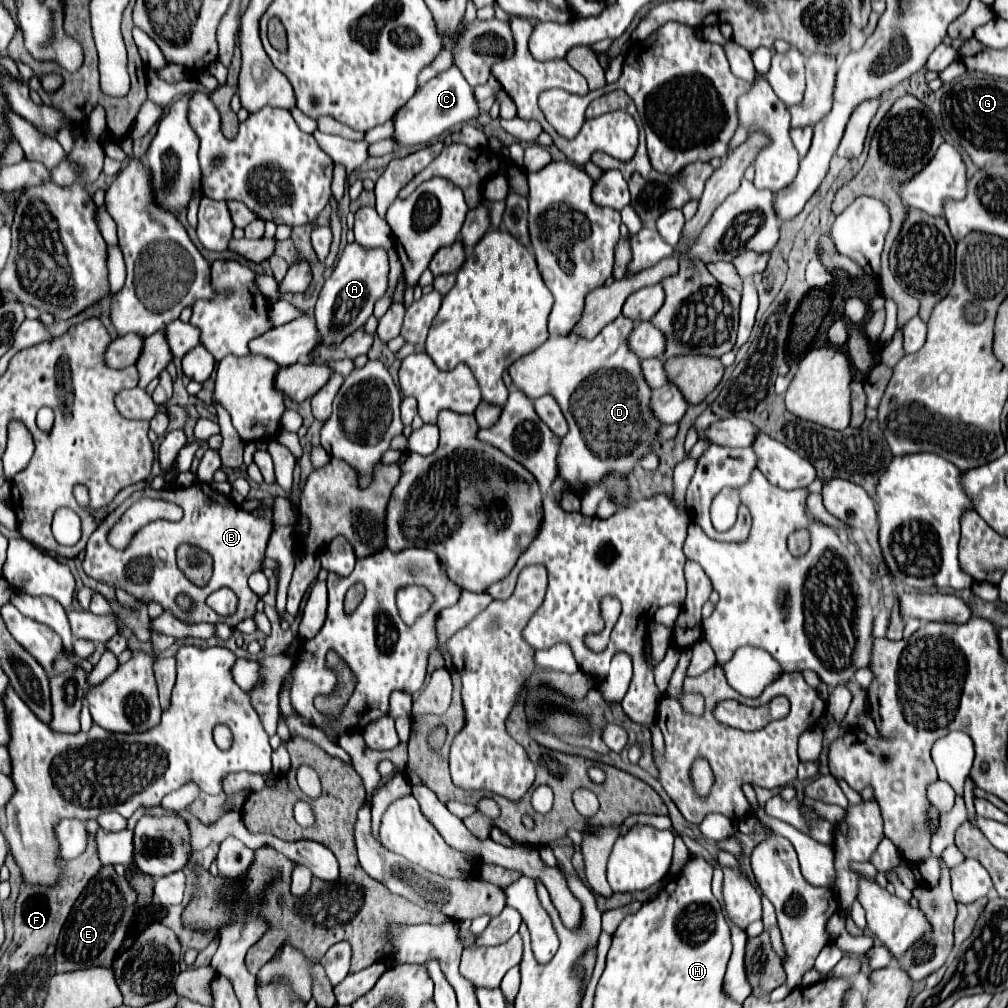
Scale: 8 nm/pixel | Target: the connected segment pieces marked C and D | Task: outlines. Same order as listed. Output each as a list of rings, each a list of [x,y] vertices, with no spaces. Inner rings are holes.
[[[452,65],[448,71],[436,75],[422,89],[418,89],[416,95],[394,115],[394,125],[396,125],[394,139],[400,145],[428,143],[430,139],[438,137],[446,129],[470,121],[474,117],[478,117],[478,105],[472,87],[466,83],[462,71],[456,65]]]
[[[618,317],[594,339],[580,335],[548,337],[548,341],[516,359],[508,369],[512,383],[530,399],[542,395],[556,397],[568,421],[570,431],[562,437],[556,459],[558,477],[552,485],[554,495],[566,489],[588,487],[610,473],[628,477],[658,441],[662,423],[650,407],[652,389],[642,375],[638,355],[628,347],[630,333],[636,325],[638,321]]]

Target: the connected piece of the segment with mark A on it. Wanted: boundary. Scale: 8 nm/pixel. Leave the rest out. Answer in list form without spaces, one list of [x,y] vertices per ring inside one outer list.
[[[356,241],[344,247],[338,265],[334,267],[332,275],[326,279],[320,291],[316,311],[314,311],[316,323],[322,333],[322,343],[326,345],[340,343],[340,339],[354,333],[366,323],[366,319],[372,315],[374,303],[382,299],[388,291],[388,273],[390,273],[390,265],[388,265],[386,249],[382,247],[366,249]]]

